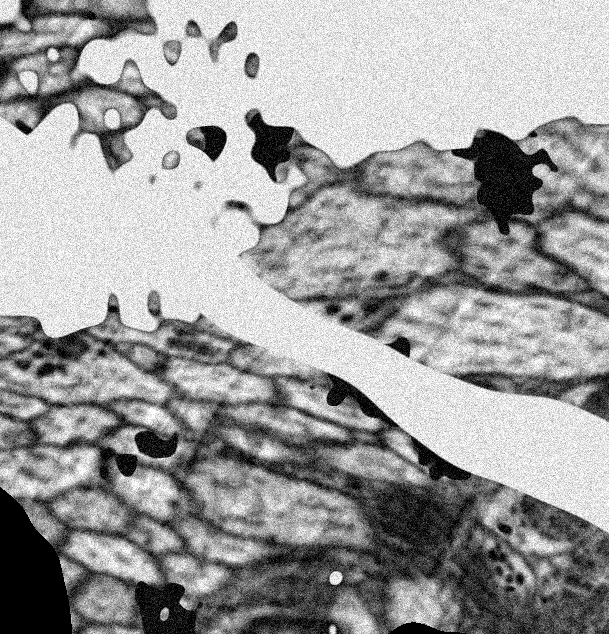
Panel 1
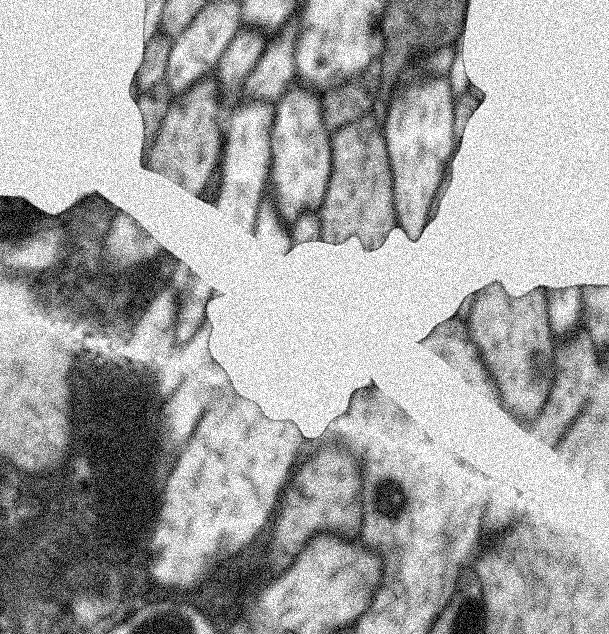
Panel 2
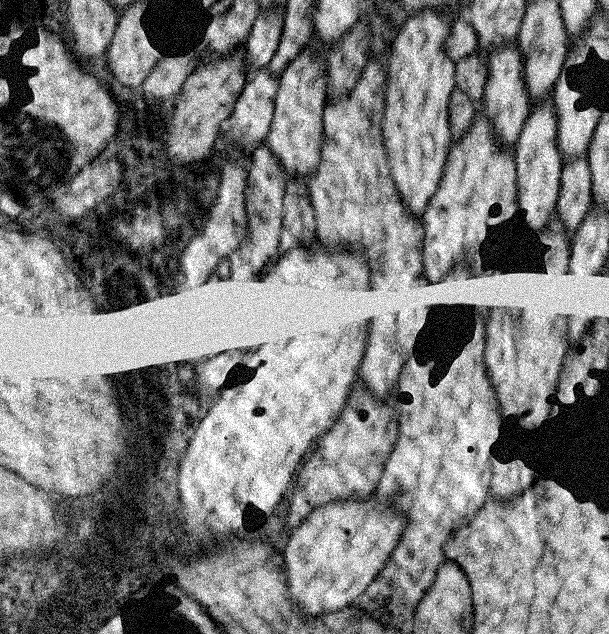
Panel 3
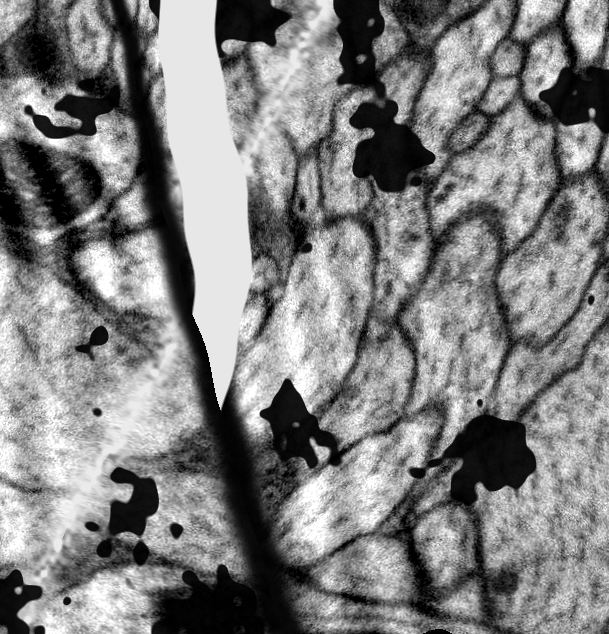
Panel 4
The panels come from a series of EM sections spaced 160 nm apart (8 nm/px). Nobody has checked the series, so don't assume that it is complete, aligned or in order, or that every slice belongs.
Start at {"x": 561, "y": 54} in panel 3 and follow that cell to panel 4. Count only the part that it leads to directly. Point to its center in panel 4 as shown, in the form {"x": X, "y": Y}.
{"x": 586, "y": 19}

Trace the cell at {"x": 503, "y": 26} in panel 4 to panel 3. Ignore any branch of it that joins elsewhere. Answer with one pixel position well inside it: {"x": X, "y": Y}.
{"x": 417, "y": 127}

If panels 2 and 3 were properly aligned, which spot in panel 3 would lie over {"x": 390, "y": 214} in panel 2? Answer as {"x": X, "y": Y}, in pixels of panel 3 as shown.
{"x": 384, "y": 225}

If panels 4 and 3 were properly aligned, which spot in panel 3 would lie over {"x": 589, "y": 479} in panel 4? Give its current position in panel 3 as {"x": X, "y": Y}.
{"x": 587, "y": 517}

